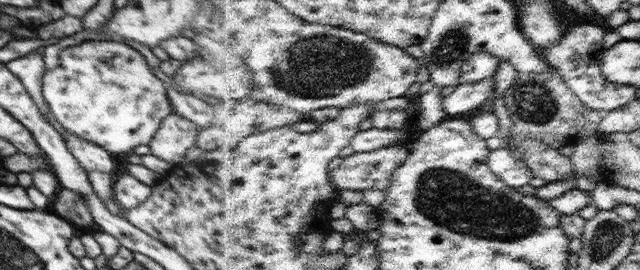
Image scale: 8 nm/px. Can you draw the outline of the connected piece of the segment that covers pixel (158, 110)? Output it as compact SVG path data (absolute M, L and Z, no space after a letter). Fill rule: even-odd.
M87 40L61 50L57 60L58 68L45 72L42 78L42 95L46 104L64 130L97 143L107 152L119 154L136 146L148 145L159 130L161 120L173 113L169 99L171 91L166 90L164 82L152 73L145 57L124 42Z

